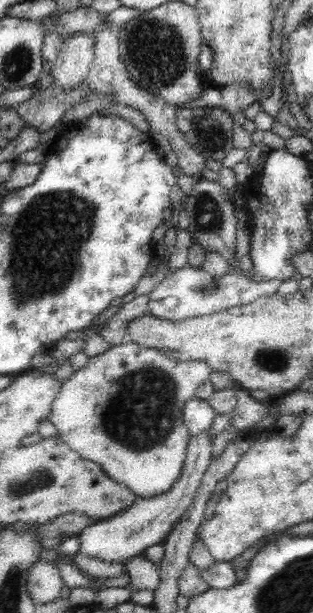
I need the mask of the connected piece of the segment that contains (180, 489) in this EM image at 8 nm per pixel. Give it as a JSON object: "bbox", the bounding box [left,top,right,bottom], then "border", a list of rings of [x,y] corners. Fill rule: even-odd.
{"bbox":[77,428,213,564],"border":[[[211,428],[207,432],[190,438],[183,469],[169,492],[150,498],[137,497],[133,505],[123,511],[85,527],[77,535],[80,541],[80,552],[93,559],[119,564],[131,557],[144,555],[151,545],[163,544],[175,523],[189,509],[212,460],[213,441],[209,435],[210,430]]]}

